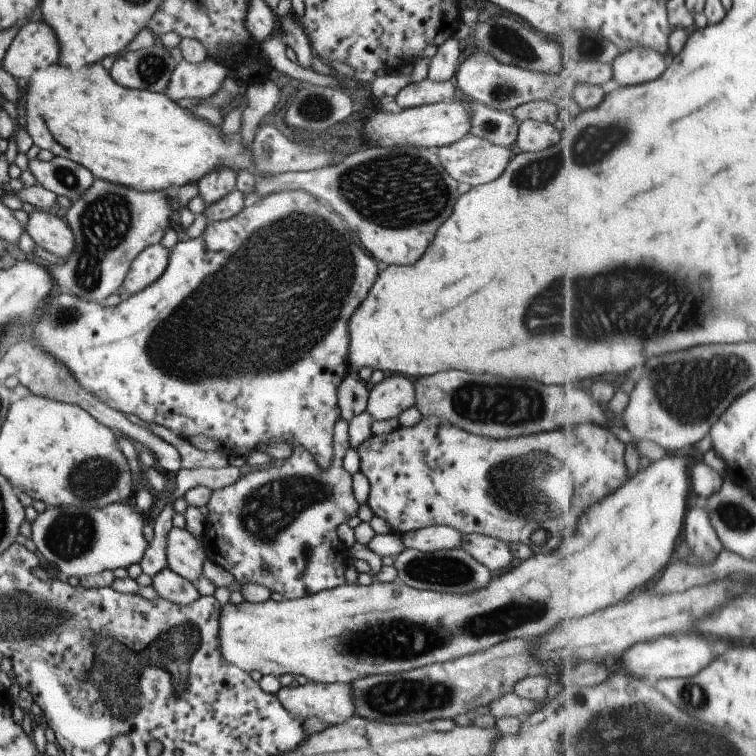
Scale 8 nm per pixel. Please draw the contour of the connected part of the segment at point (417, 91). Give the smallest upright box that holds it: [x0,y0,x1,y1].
[394,78,457,108]

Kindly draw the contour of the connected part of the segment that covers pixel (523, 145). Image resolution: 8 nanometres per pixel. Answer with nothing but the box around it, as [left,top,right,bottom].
[514,119,559,153]

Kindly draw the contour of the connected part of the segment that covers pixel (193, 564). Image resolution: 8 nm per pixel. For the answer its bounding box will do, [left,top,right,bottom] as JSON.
[165,527,205,582]

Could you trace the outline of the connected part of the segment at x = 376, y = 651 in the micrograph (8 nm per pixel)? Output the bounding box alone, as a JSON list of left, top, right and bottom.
[218,451,694,684]

